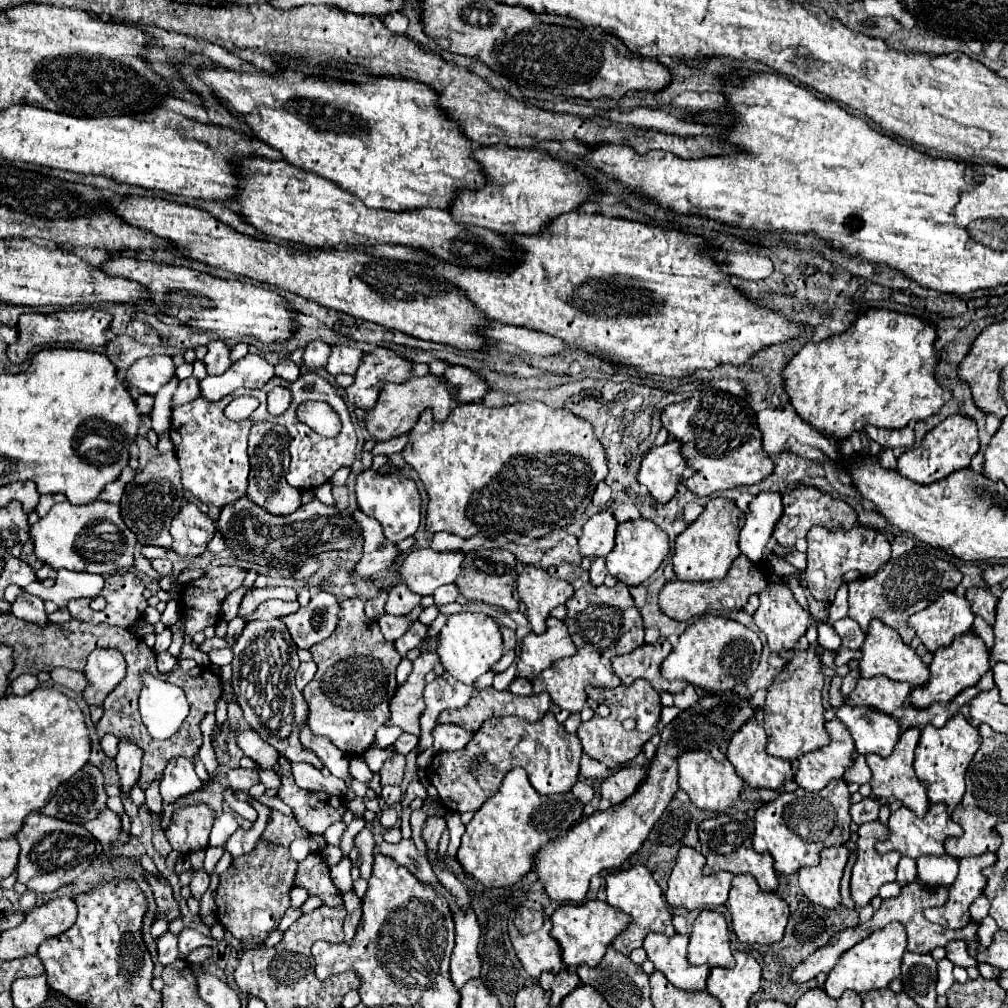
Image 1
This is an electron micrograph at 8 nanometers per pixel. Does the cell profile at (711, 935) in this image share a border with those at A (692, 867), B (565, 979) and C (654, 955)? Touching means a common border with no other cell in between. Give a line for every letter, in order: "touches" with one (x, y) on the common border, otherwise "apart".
A: touches (711, 908)
B: apart
C: touches (687, 956)

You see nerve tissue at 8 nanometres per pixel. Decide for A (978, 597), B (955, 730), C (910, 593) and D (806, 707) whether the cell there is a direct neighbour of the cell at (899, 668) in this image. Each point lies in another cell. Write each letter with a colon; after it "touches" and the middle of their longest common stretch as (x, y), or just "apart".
A: apart
B: apart
C: touches (890, 627)
D: apart

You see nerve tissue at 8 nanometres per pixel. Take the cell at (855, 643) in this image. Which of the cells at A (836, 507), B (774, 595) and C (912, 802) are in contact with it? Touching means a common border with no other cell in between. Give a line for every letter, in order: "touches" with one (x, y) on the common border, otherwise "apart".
A: apart
B: apart
C: apart

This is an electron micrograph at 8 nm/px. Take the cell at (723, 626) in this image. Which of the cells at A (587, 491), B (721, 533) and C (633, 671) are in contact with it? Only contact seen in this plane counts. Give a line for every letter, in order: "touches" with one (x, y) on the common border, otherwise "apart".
A: apart
B: apart
C: touches (665, 677)

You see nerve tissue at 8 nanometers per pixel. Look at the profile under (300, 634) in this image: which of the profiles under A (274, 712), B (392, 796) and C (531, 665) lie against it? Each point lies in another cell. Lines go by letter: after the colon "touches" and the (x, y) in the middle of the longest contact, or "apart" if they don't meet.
A: touches (289, 633)
B: apart
C: apart

